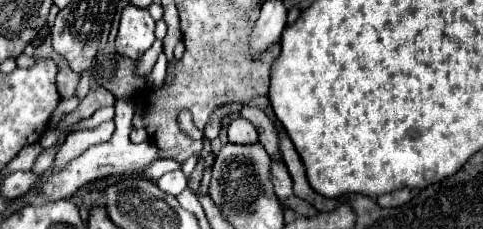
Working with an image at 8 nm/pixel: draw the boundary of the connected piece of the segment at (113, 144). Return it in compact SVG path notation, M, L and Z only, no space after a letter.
M119 99L115 103L115 133L113 137L107 141L107 143L101 143L101 145L95 145L91 149L87 149L81 157L73 159L63 171L59 173L47 173L43 177L37 179L37 183L33 185L33 189L29 193L23 195L23 205L43 205L43 203L49 203L49 201L59 201L59 199L67 199L71 197L81 185L89 183L89 181L95 181L95 179L103 179L103 177L109 177L109 175L123 175L123 173L137 173L137 171L143 171L147 165L155 163L161 159L159 155L159 147L155 147L155 143L147 141L147 143L141 143L141 145L133 145L129 141L129 133L131 133L131 119L133 119L133 105L131 105L131 99Z

